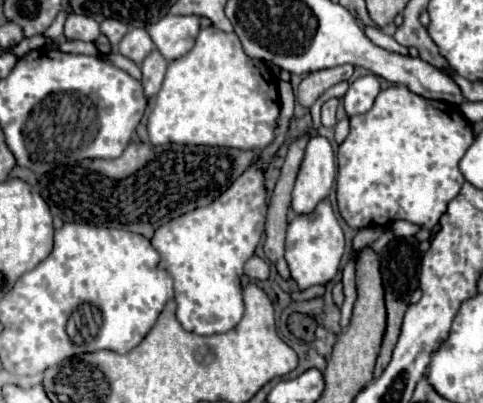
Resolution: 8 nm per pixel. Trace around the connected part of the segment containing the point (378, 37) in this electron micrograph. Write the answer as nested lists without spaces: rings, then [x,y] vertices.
[[[366,26],[364,32],[366,32],[366,36],[368,36],[376,46],[380,46],[380,48],[384,48],[384,50],[388,50],[388,52],[394,52],[394,54],[400,54],[400,56],[406,56],[408,50],[406,50],[404,46],[396,44],[396,40],[392,40],[392,36],[384,34],[382,30],[378,30],[378,28],[374,28],[374,26]]]

